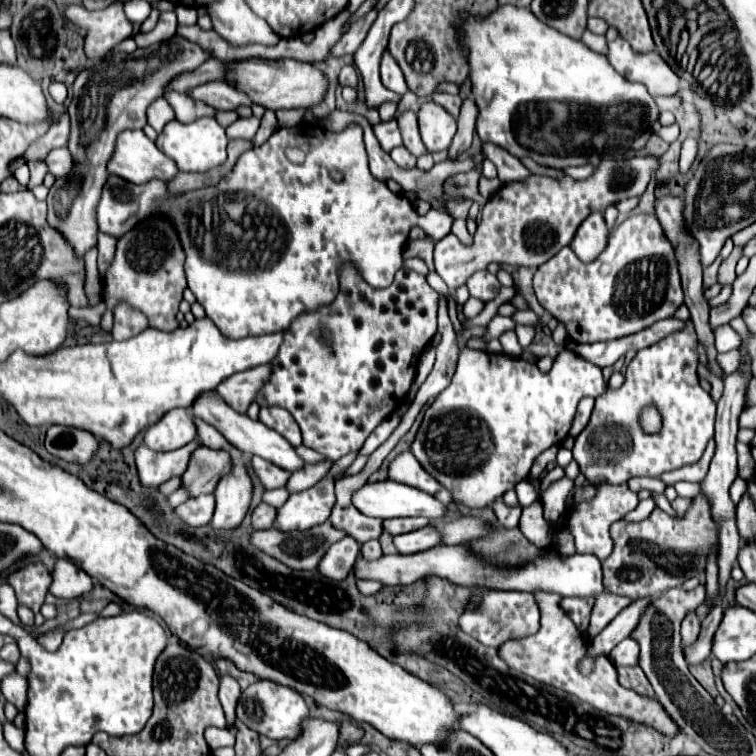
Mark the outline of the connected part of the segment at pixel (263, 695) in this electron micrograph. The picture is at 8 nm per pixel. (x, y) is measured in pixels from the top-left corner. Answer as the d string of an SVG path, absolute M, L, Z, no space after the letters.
M257 680L255 684L243 690L241 700L237 704L237 712L245 712L245 724L267 738L293 740L299 734L301 720L309 714L309 708L299 692L271 680Z

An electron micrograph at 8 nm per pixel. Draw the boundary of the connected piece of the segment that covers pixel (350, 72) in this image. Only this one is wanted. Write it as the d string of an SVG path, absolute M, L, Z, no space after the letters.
M345 66L339 74L339 82L341 86L351 86L351 88L357 88L359 84L359 76L357 76L357 70L353 66Z

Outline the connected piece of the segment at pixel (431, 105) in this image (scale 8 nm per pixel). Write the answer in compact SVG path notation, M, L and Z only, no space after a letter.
M425 102L419 110L419 130L429 152L449 150L457 132L457 120L435 102Z

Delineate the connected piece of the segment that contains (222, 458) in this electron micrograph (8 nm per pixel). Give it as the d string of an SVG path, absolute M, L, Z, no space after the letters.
M205 444L195 448L189 458L189 466L181 476L181 486L189 492L189 498L201 494L213 494L219 480L233 470L233 458L225 450L213 450Z

